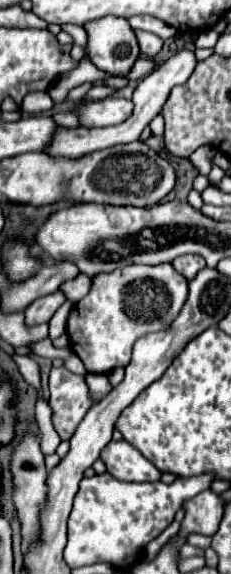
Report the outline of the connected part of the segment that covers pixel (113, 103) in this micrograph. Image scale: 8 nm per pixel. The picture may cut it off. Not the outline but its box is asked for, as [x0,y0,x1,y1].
[73,97,133,127]

